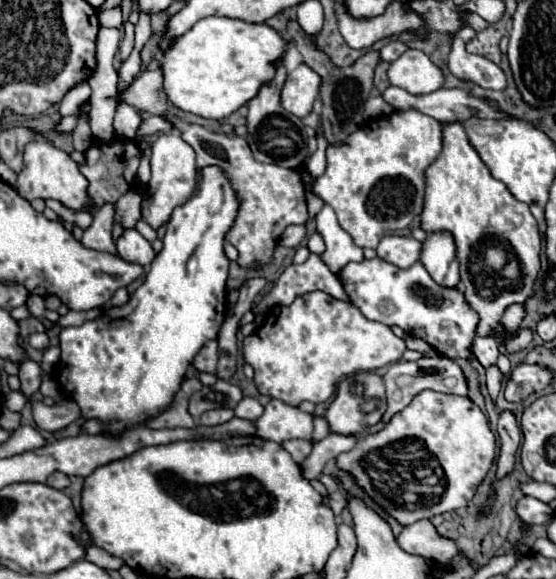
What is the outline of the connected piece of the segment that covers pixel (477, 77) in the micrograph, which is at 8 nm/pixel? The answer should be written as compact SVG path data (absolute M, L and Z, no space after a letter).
M461 27L461 31L455 33L449 53L449 71L455 77L473 81L485 89L505 89L507 77L499 65L481 55L469 55L465 51L463 43L471 37L475 37L475 31L469 27Z

